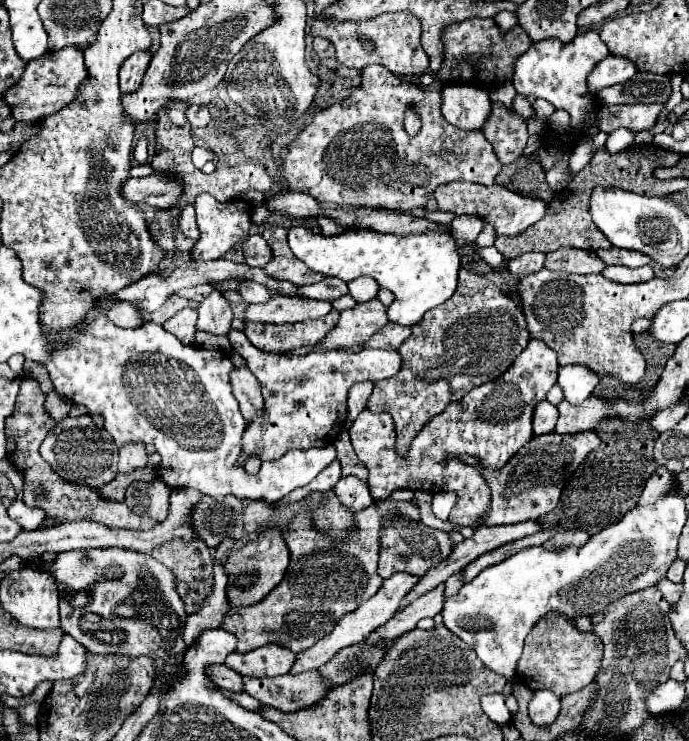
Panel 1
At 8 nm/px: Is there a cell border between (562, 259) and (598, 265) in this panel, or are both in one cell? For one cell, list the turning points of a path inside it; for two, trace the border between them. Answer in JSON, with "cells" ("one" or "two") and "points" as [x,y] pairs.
{"cells":"one","points":[[564,257]]}

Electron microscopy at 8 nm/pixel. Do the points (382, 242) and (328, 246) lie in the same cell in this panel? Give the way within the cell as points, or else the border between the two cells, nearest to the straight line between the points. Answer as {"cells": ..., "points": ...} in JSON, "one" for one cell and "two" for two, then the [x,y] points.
{"cells":"one","points":[[366,245],[341,250]]}

